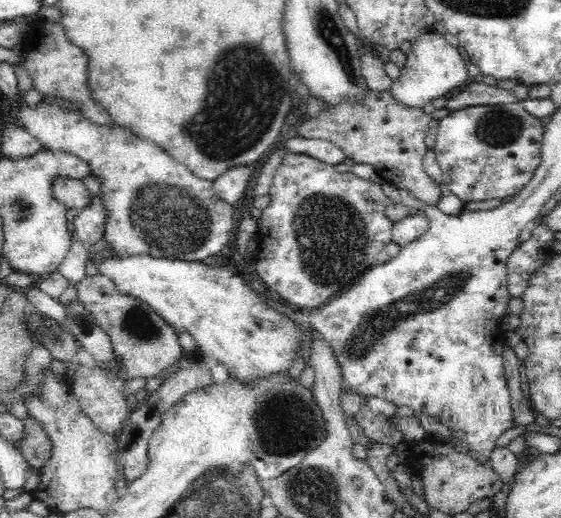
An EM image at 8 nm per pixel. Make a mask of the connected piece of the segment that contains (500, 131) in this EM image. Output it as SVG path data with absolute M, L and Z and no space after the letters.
M521 101L469 106L439 120L433 151L443 172L444 189L468 203L515 197L541 161L545 121L529 114Z

